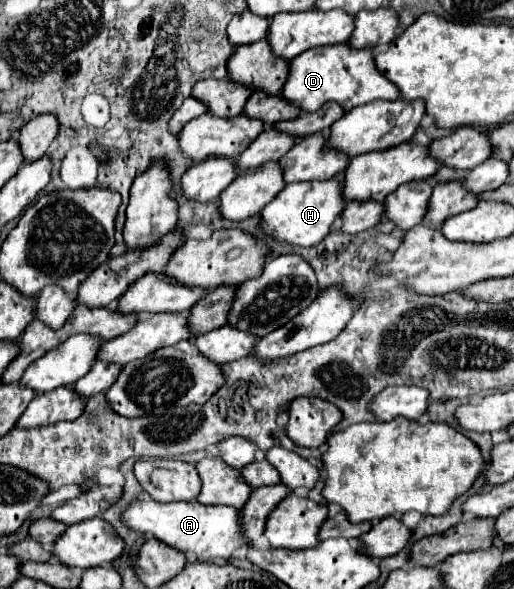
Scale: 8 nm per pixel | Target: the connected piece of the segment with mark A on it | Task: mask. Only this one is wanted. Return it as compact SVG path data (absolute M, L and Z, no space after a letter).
M146 498L132 502L130 508L124 512L122 520L126 526L130 526L136 532L154 534L160 542L168 546L174 546L182 552L194 552L202 562L226 564L238 548L250 546L248 538L244 538L240 510L232 506L204 506L196 500L160 504Z

